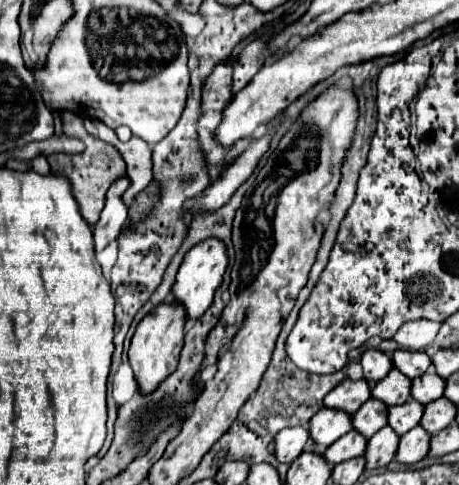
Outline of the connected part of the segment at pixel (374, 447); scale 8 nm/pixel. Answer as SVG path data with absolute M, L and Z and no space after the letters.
M386 425L384 429L380 429L372 439L368 439L364 457L366 457L366 469L378 469L378 467L386 467L398 449L398 441L400 437Z

